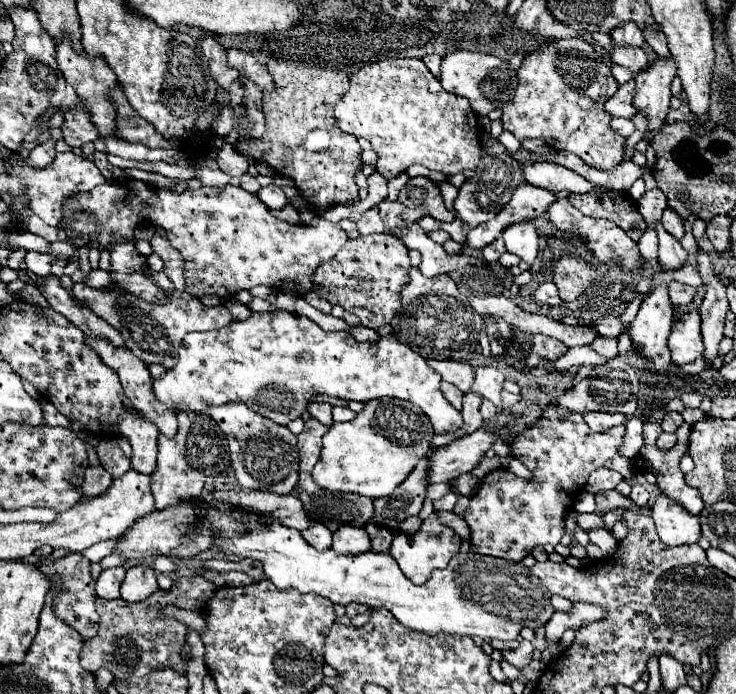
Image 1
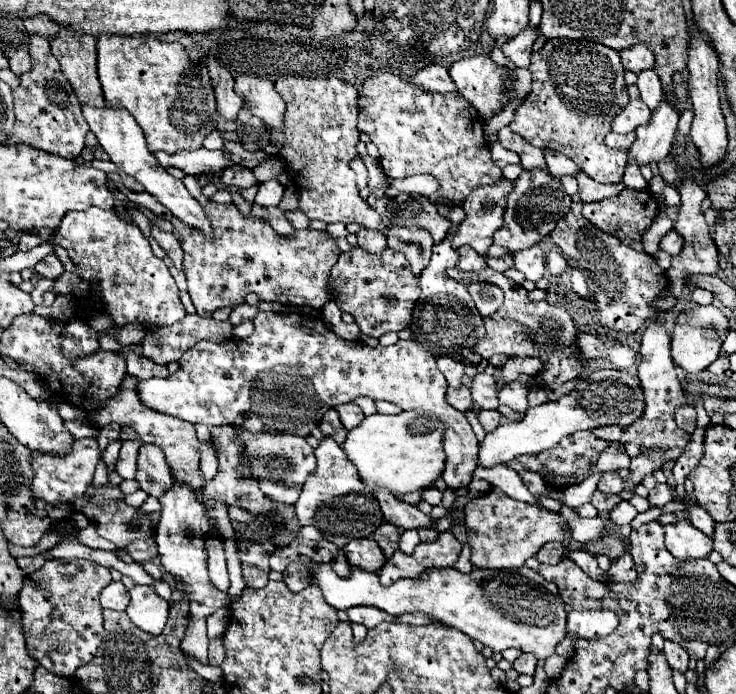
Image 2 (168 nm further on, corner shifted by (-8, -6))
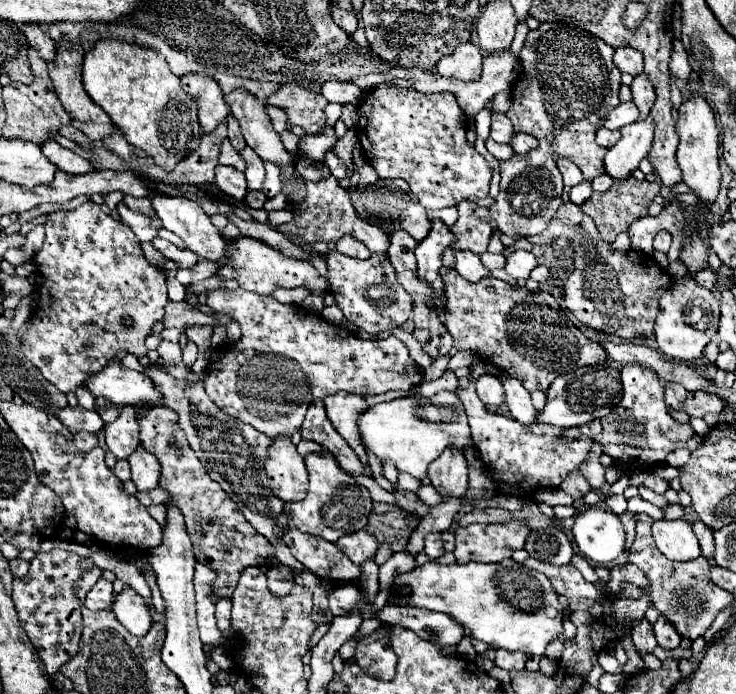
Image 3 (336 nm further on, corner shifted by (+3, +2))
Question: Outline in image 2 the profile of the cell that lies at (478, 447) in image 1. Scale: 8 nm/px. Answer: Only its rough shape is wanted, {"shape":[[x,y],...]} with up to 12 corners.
{"shape":[[625,370],[589,372],[557,402],[489,432],[477,466],[553,448],[563,436],[643,416]]}

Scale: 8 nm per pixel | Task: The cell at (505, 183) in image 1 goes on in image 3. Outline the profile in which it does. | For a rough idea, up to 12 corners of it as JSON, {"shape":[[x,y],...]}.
{"shape":[[474,202],[458,204],[454,250],[482,254],[492,228],[474,216]]}

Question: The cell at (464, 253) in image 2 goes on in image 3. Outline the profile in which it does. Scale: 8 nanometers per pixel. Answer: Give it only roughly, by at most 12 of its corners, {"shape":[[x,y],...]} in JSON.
{"shape":[[456,252],[456,272],[480,282],[490,272],[474,252]]}

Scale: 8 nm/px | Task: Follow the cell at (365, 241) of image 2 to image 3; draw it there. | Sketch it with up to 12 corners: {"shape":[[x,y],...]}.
{"shape":[[352,236],[340,238],[336,250],[344,256],[368,258],[372,252]]}

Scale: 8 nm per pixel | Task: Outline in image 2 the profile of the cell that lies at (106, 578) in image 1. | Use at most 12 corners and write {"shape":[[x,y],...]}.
{"shape":[[111,582],[101,590],[101,606],[125,610],[129,590],[123,582]]}

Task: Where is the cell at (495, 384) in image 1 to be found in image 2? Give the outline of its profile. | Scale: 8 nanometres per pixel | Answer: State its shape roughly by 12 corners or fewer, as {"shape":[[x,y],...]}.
{"shape":[[507,384],[499,404],[515,412],[527,410],[527,386]]}

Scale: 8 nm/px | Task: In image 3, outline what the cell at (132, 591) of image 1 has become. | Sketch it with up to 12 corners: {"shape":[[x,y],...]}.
{"shape":[[132,588],[112,606],[116,620],[144,636],[152,626],[150,608]]}

